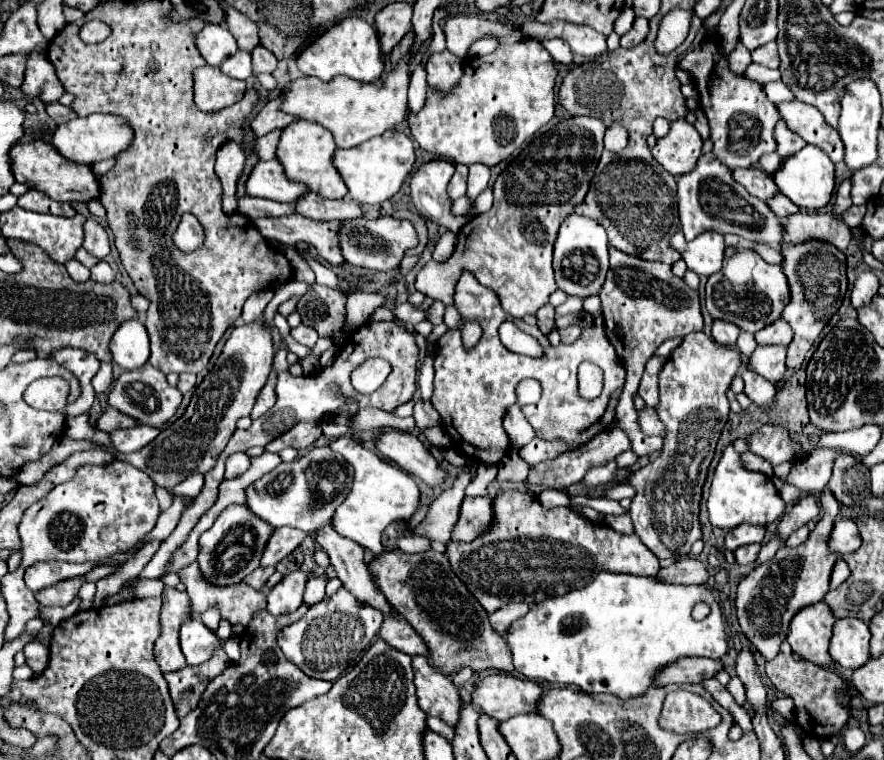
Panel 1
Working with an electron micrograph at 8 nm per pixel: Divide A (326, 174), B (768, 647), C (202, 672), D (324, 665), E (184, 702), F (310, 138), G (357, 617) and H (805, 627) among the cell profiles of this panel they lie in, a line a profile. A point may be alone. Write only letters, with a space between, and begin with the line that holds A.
A F
B
C E
D G
H

